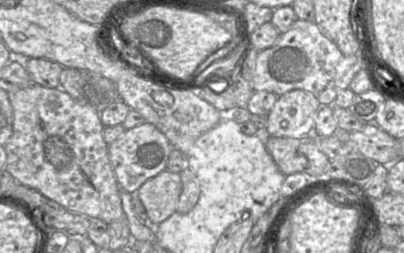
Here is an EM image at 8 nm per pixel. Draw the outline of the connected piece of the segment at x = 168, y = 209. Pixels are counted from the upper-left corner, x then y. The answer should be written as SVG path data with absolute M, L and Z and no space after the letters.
M167 169L146 180L137 190L149 222L159 225L176 212L182 183L179 173Z

